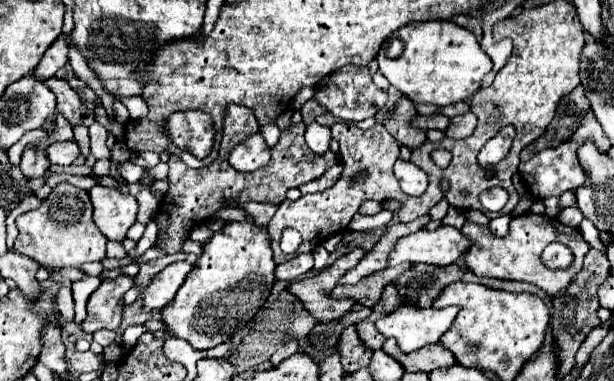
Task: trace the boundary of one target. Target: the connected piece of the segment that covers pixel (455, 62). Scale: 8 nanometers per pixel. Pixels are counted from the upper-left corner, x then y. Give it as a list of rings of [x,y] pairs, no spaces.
[[[428,20],[428,22],[406,24],[404,28],[396,30],[382,42],[382,48],[376,60],[380,64],[380,72],[404,96],[408,96],[412,102],[424,102],[434,106],[448,106],[448,104],[472,98],[474,92],[478,92],[482,78],[492,70],[492,60],[480,48],[476,36],[452,20]]]

